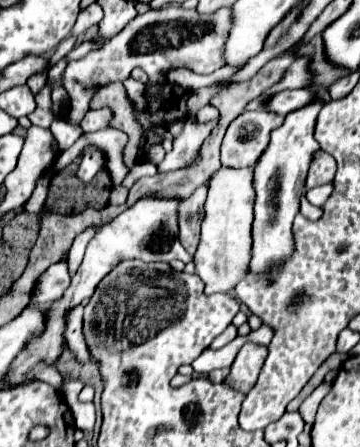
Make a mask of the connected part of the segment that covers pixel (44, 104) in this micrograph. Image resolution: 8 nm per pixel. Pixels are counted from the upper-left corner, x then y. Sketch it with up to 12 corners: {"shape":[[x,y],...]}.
{"shape":[[51,83],[37,95],[37,109],[29,115],[37,127],[49,127],[51,115]]}

